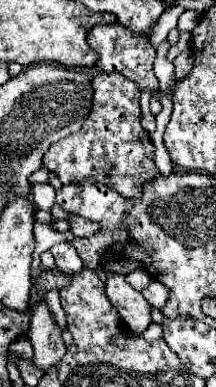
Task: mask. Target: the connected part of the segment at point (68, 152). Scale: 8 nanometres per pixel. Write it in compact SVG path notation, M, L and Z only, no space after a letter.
M98 72L92 78L92 110L84 126L68 138L50 146L44 154L44 168L54 172L62 184L92 178L124 198L140 198L144 182L158 176L154 144L140 126L140 90L122 74Z

